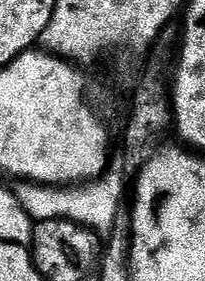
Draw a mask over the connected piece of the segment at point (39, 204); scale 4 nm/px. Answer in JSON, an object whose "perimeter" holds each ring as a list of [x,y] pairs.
{"perimeter":[[[115,169],[107,170],[101,179],[89,185],[67,185],[48,187],[37,183],[19,182],[16,194],[22,207],[35,221],[44,219],[67,219],[89,227],[95,233],[113,232],[114,222],[118,219],[118,210],[122,207],[122,175]]]}

